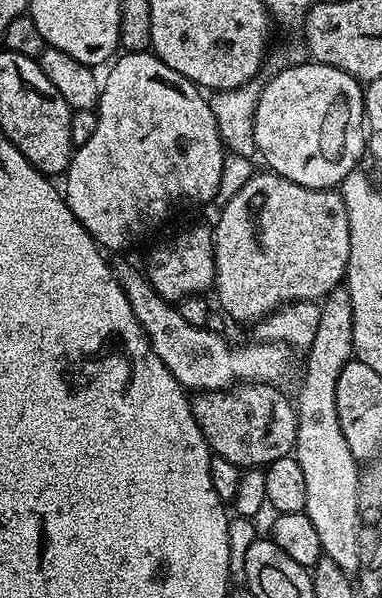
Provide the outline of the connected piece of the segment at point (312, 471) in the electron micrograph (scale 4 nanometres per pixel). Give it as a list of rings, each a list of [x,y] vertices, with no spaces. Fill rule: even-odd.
[[[337,288],[323,301],[320,309],[317,335],[308,347],[308,358],[304,370],[304,380],[298,396],[294,402],[297,418],[299,420],[296,433],[296,449],[294,457],[306,481],[306,504],[304,512],[310,516],[314,528],[318,530],[318,538],[322,541],[324,553],[327,558],[334,560],[344,572],[350,576],[357,575],[359,568],[359,528],[360,512],[355,499],[356,475],[355,469],[359,463],[346,442],[346,437],[340,428],[338,410],[336,406],[336,384],[341,371],[351,360],[353,355],[353,308],[347,289]]]

